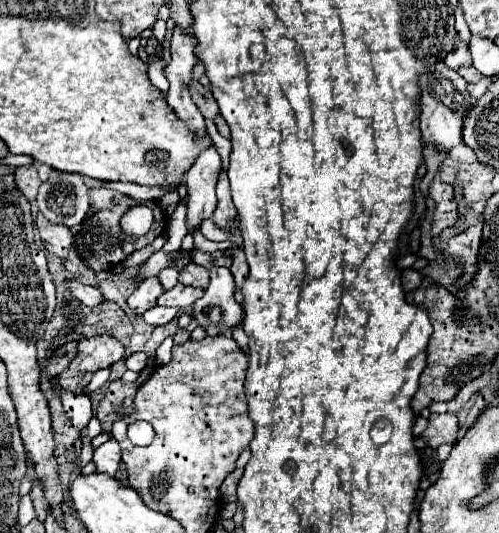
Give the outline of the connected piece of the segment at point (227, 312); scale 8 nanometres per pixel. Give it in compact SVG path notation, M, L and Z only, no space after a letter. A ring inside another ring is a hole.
M198 249L192 251L192 261L210 271L210 285L204 297L194 303L194 319L210 337L234 329L234 325L244 319L244 309L234 299L234 279L230 269L214 265L210 253Z

